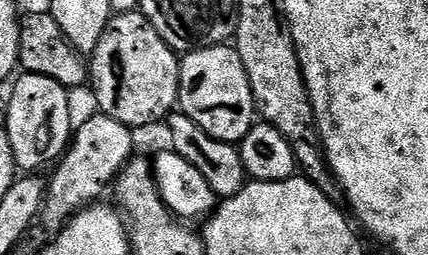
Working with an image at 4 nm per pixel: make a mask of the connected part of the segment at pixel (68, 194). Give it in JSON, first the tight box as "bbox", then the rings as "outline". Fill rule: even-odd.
{"bbox":[38,113,134,237],"outline":[[[95,113],[84,124],[75,128],[74,134],[71,137],[71,142],[67,150],[64,152],[62,158],[59,160],[56,173],[49,180],[46,187],[46,194],[44,197],[44,205],[38,220],[38,227],[48,234],[48,237],[55,237],[61,233],[63,228],[67,226],[69,221],[83,211],[85,207],[91,207],[97,202],[96,199],[104,190],[109,190],[110,184],[119,176],[120,172],[128,166],[130,160],[133,158],[132,152],[132,135],[134,135],[133,128],[127,127],[122,121],[118,121],[114,117],[103,113]]]}

